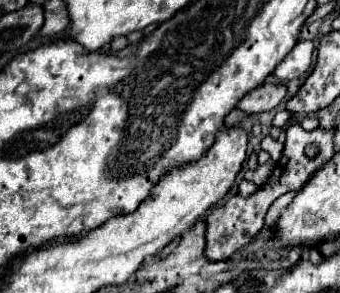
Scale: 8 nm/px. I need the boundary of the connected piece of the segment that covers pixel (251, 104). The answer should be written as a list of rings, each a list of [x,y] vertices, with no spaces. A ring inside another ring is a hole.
[[[267,81],[265,85],[253,89],[239,101],[239,109],[245,113],[263,113],[275,109],[287,95],[287,85],[281,81]]]

